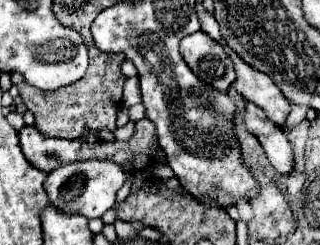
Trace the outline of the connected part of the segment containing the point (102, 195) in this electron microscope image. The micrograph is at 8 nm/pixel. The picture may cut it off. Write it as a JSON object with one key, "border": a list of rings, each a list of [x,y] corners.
{"border":[[[84,160],[52,170],[44,182],[44,190],[48,194],[50,206],[56,210],[62,210],[66,214],[80,214],[86,218],[100,218],[106,210],[114,208],[116,194],[124,182],[126,174],[118,164],[110,160]]]}

